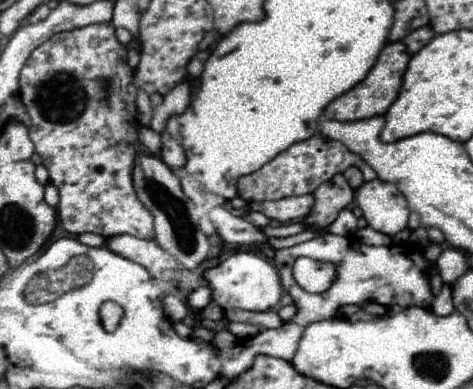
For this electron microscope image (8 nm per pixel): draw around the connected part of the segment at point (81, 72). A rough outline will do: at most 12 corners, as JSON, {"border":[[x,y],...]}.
{"border":[[111,23],[21,71],[65,231],[153,239]]}

